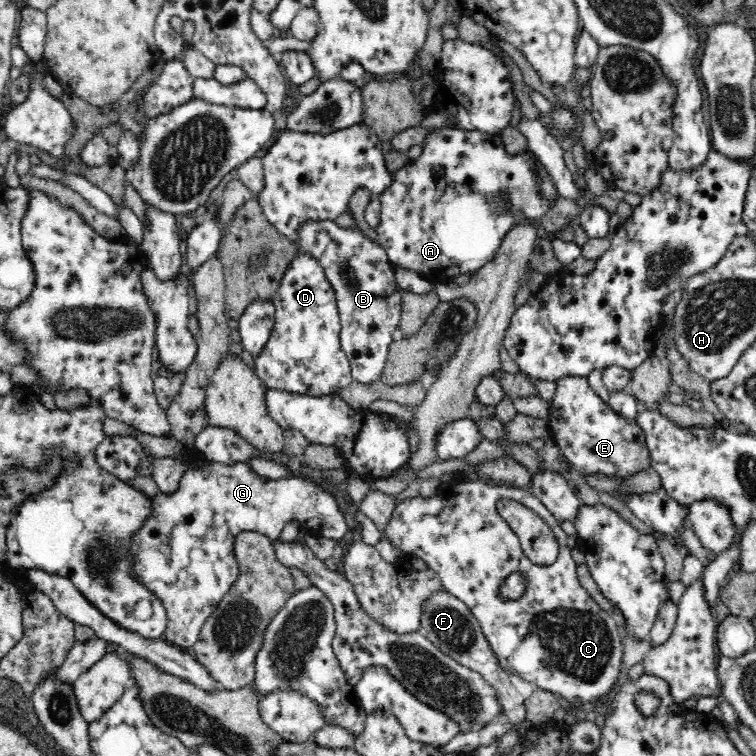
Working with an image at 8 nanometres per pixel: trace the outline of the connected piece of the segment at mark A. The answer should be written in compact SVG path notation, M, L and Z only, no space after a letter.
M451 127L438 129L430 133L428 140L424 142L422 155L417 160L414 160L414 162L409 161L402 170L392 173L390 187L387 187L378 194L381 205L381 220L378 226L375 227L377 242L386 250L394 265L399 265L412 272L416 272L432 283L450 280L465 273L476 272L496 256L499 246L502 244L506 232L508 232L508 228L518 223L521 217L526 215L528 219L538 220L547 212L547 206L544 206L543 200L538 197L538 190L536 190L538 186L538 182L535 182L531 167L529 162L525 160L524 154L516 157L509 155L505 151L499 135L495 136L490 133L467 131Z

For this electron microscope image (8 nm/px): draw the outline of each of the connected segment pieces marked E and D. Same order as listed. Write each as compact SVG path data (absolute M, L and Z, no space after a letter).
M570 378L557 382L547 422L550 438L586 480L590 477L610 480L613 484L608 492L610 496L626 507L632 504L637 493L629 489L629 478L650 468L652 461L644 429L636 419L614 410L608 400L590 388L585 378Z
M299 249L290 258L272 297L275 318L270 336L266 344L252 354L254 373L267 388L321 397L337 394L353 381L350 365L341 349L341 320L336 293L316 254Z

